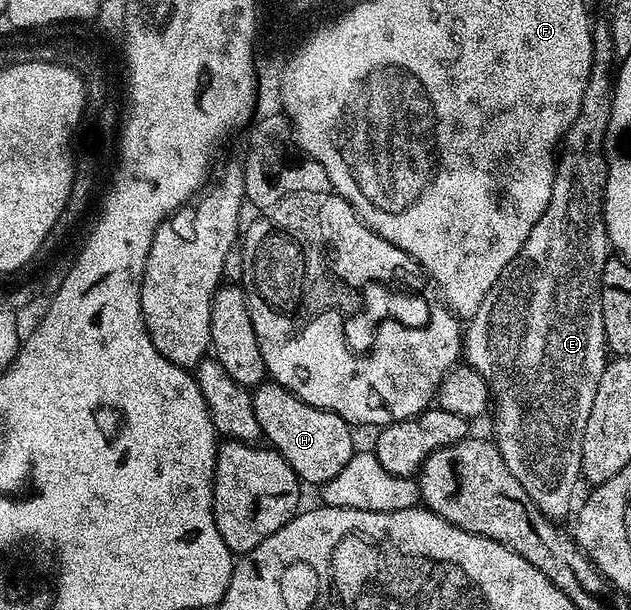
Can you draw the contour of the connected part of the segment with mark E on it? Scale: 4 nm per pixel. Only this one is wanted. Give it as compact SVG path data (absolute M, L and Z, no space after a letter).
M594 60L580 114L576 114L576 122L566 131L556 160L548 210L544 210L540 222L532 226L532 234L528 234L516 258L502 271L496 286L488 290L488 298L480 302L480 310L469 317L464 332L465 363L475 368L490 386L492 416L494 412L492 439L504 458L504 466L512 470L516 482L524 486L524 494L528 494L552 522L562 522L570 512L574 487L582 476L584 426L588 426L588 414L592 414L592 402L608 363L602 271L612 252L610 235L606 233L604 201L606 131L613 95L612 64Z

